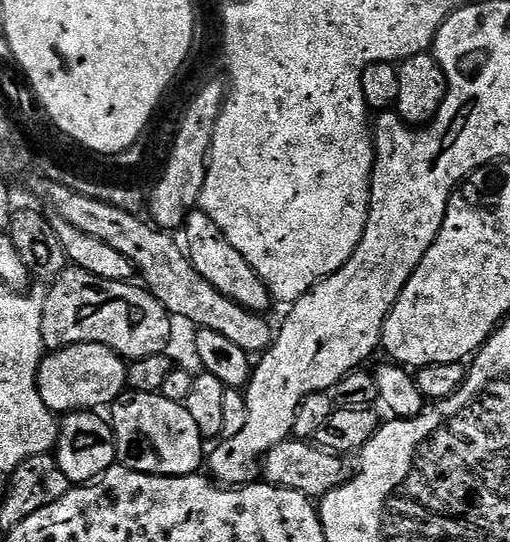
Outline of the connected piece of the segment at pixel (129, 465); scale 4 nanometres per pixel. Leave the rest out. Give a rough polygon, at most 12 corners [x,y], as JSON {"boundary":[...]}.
{"boundary":[[128,392],[111,407],[119,465],[197,473],[206,442],[183,402]]}

